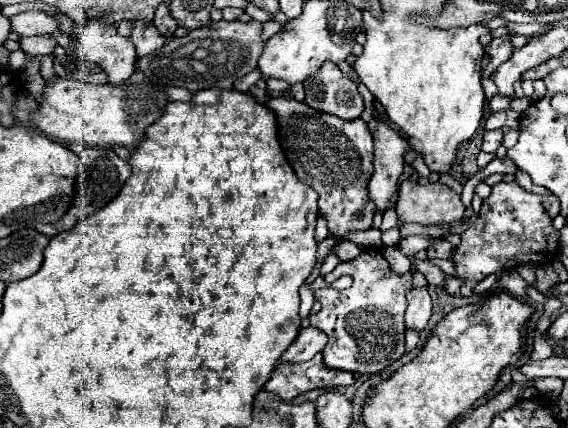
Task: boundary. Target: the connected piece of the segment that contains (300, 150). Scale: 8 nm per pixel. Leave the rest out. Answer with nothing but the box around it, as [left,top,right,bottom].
[267,96,377,236]

